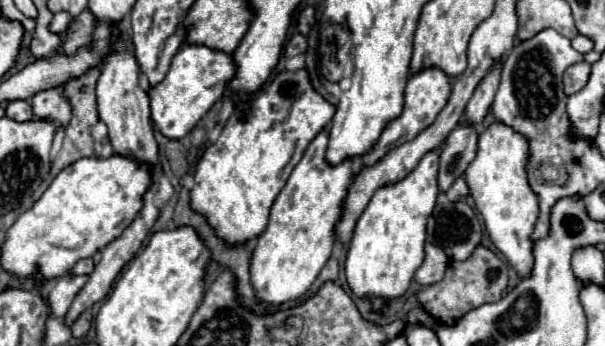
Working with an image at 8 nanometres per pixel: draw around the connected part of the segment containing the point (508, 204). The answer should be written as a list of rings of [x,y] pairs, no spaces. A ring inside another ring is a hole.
[[[494,122],[480,134],[478,154],[464,172],[470,194],[476,202],[476,210],[484,220],[490,240],[514,266],[518,278],[528,278],[532,274],[534,240],[530,236],[540,212],[538,198],[530,190],[526,178],[526,148],[528,144],[524,136],[518,136],[518,132],[514,132],[512,128]]]

